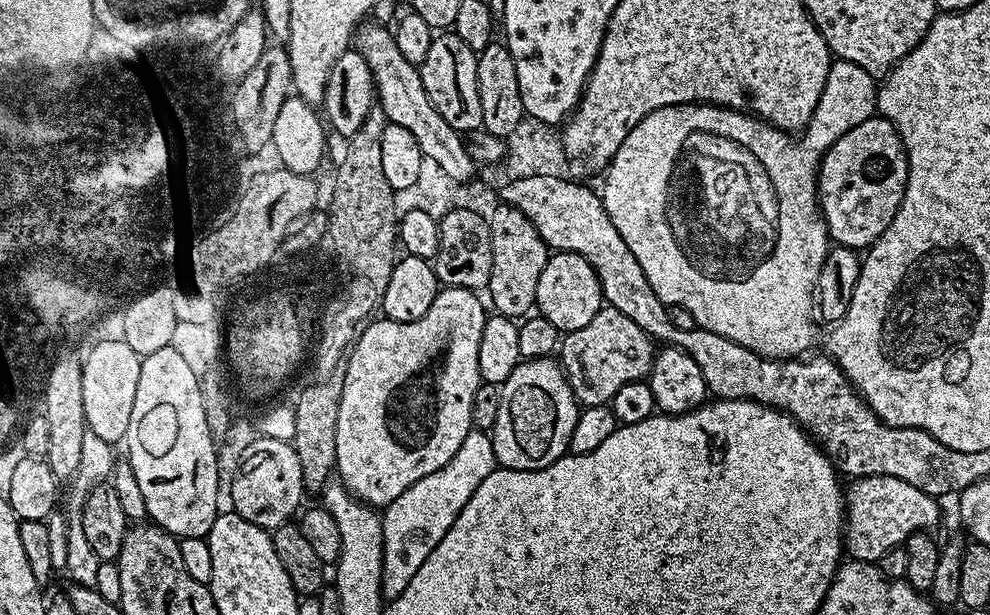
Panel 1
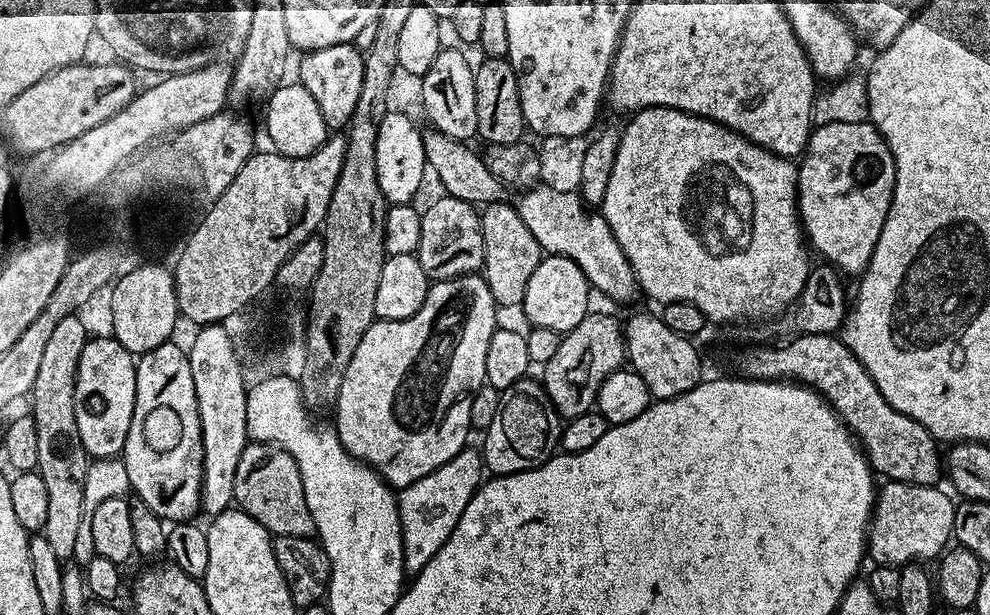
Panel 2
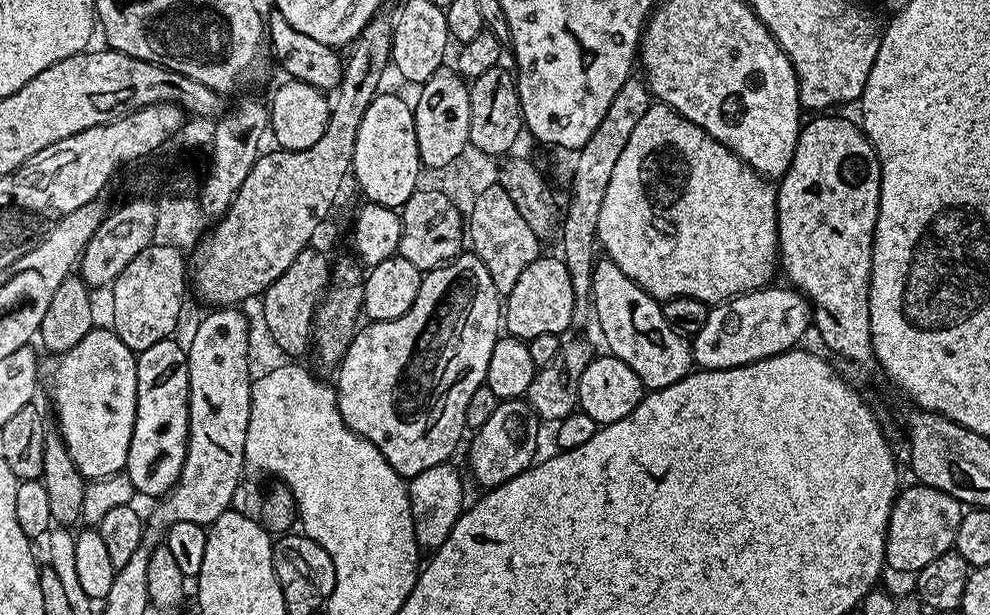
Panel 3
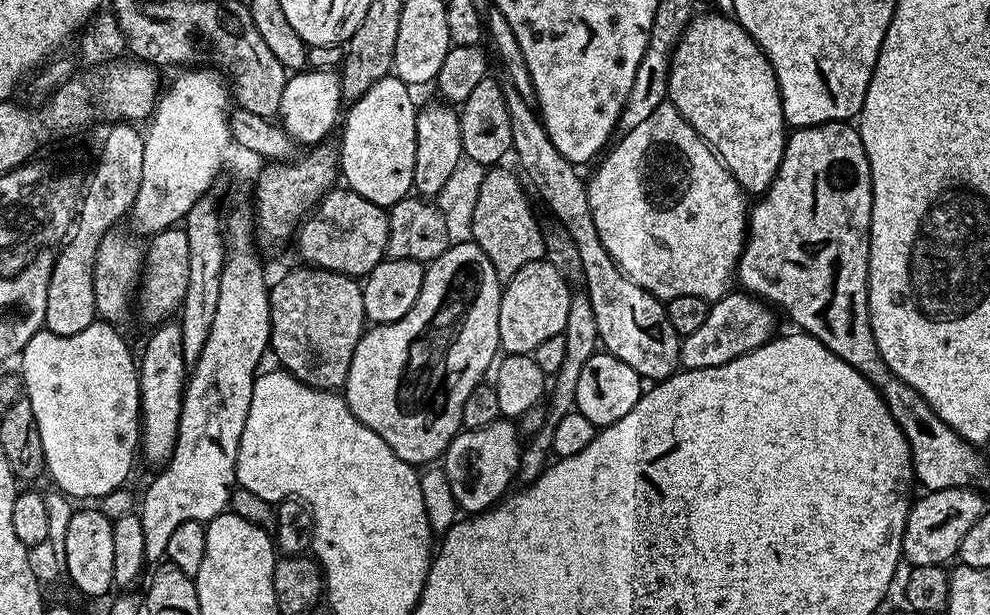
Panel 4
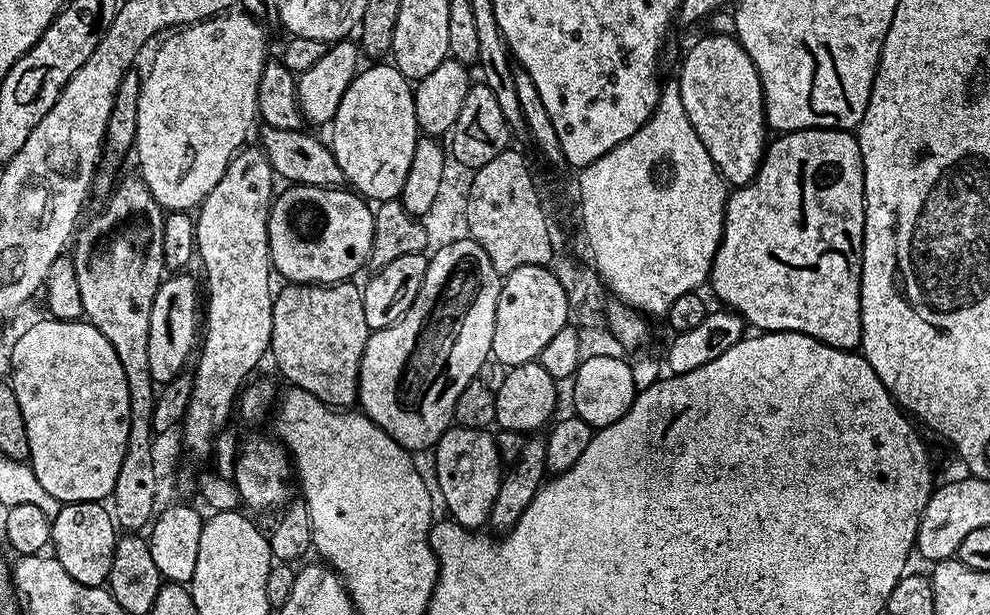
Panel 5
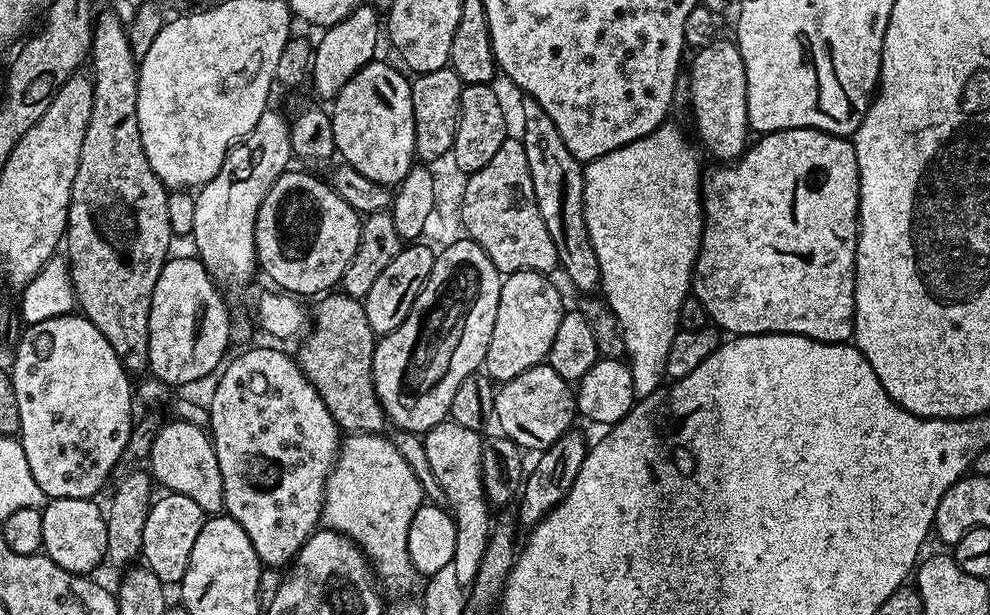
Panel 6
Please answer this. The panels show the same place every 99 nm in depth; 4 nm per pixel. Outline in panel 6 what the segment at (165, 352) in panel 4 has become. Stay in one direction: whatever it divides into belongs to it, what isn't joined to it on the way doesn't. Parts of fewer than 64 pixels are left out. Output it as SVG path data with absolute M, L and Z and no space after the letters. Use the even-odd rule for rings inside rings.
M173 255L162 266L150 306L148 372L153 377L175 386L183 380L194 379L200 368L221 367L232 336L232 320L219 291L216 281L195 255Z

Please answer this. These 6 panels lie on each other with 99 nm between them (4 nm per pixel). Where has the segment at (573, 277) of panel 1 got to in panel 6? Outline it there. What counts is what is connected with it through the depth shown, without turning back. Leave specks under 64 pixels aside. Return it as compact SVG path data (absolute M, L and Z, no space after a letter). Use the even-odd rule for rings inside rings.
M510 272L503 277L498 298L498 314L494 318L494 334L490 334L490 346L486 350L486 358L482 365L489 380L503 382L510 378L518 378L522 370L530 370L535 364L547 357L550 346L554 342L554 334L558 331L558 322L562 322L565 314L564 303L551 279L542 272Z

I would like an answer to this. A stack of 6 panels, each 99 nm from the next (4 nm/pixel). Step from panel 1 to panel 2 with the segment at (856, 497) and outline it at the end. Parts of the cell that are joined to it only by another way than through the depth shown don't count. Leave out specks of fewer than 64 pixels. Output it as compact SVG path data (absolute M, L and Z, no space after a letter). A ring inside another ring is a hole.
M890 480L879 485L876 493L876 505L872 508L872 518L868 525L867 555L873 565L894 564L903 566L913 562L935 561L949 547L953 539L952 527L956 504L946 493L943 487L931 484L907 484Z

